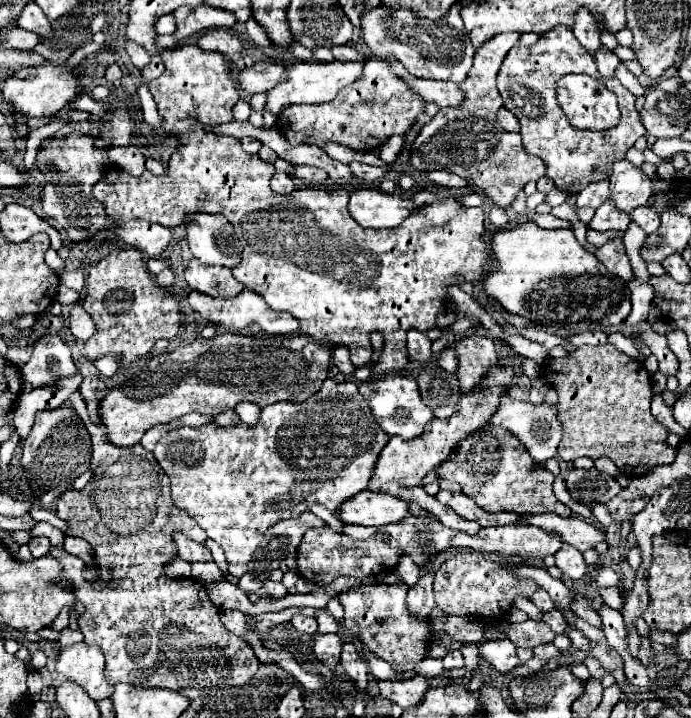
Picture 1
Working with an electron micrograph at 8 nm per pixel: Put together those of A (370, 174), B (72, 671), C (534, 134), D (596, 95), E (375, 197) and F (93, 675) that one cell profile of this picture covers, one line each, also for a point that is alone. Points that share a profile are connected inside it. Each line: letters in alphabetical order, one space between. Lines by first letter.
A
B F
C
D
E

